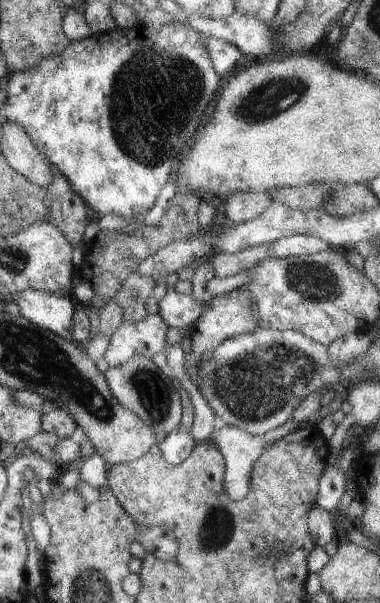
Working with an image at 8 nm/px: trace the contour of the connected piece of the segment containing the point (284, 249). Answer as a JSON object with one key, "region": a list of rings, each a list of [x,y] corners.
{"region":[[[295,234],[275,240],[267,248],[267,257],[286,258],[317,252],[331,251],[331,244],[323,242],[323,238],[316,238],[307,234]]]}

